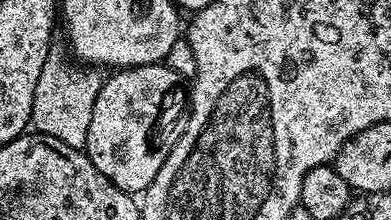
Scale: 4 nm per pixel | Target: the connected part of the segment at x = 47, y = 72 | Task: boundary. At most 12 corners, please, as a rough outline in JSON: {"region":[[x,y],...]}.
{"region":[[52,51],[37,80],[32,127],[87,145],[100,79],[67,72]]}

